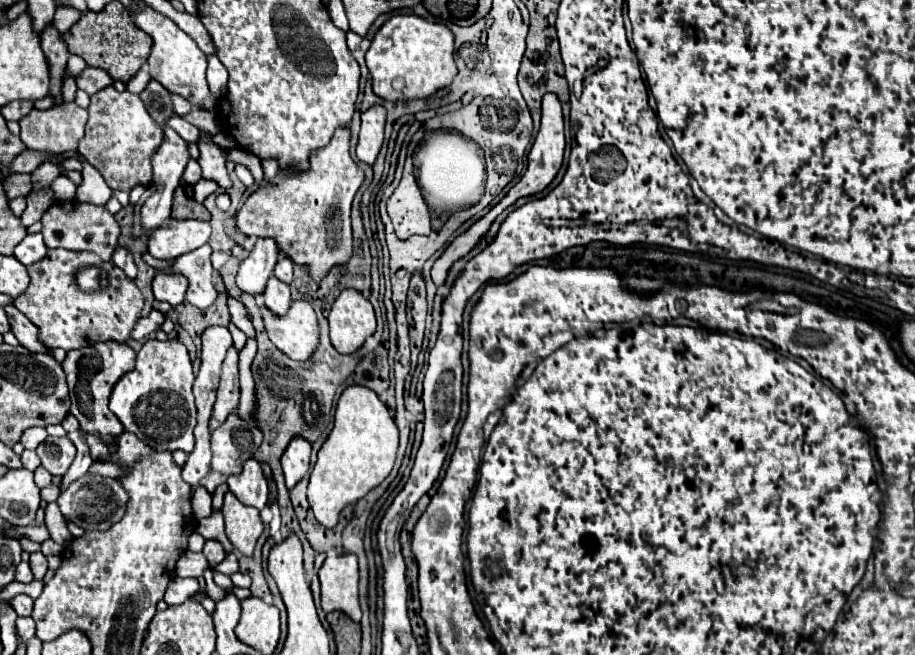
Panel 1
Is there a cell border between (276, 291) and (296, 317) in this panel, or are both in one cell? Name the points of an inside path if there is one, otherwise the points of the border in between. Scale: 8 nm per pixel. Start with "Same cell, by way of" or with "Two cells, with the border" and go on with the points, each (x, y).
Two cells, with the border (265, 306), (267, 306), (269, 310), (272, 310), (272, 313), (275, 313), (277, 316), (283, 317), (290, 310), (292, 301)

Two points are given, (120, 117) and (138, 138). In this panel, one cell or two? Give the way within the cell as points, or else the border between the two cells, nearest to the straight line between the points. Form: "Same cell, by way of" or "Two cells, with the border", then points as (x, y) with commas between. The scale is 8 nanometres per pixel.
Same cell, by way of (129, 130)

